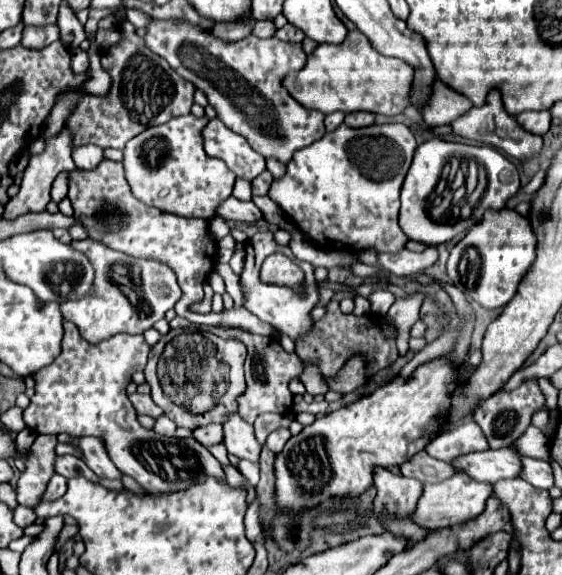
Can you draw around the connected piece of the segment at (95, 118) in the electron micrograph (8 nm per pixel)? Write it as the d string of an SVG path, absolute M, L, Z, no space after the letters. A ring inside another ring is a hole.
M123 21L119 25L121 41L101 51L101 63L109 71L113 85L105 99L85 95L77 101L71 115L65 119L65 127L73 127L73 149L81 145L99 145L123 149L129 139L141 131L167 123L173 117L189 115L193 105L195 87L177 75L165 59L145 47L145 41L135 33L133 23Z

